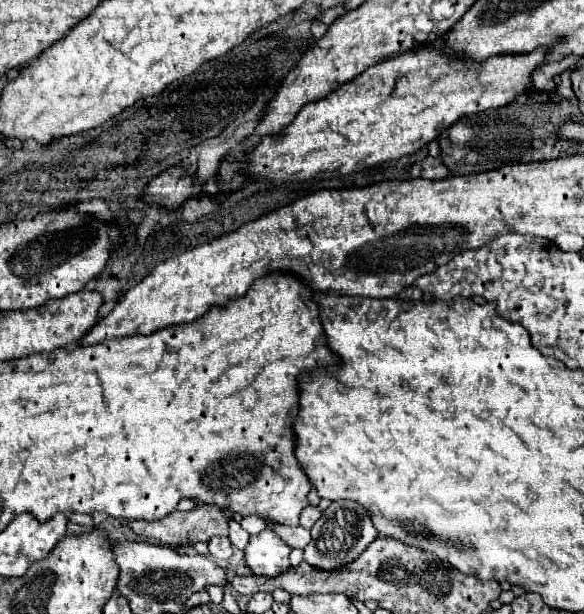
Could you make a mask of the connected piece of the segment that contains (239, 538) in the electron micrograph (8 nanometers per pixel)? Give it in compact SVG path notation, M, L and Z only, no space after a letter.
M230 518L230 542L232 542L232 546L236 546L240 550L244 550L248 544L248 532L242 530L242 526L232 518Z

